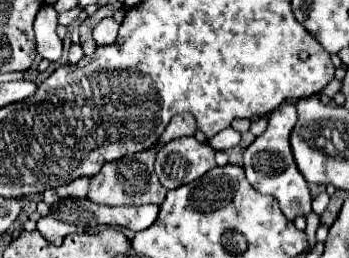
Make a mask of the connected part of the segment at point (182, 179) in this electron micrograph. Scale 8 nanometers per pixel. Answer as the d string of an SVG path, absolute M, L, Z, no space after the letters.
M179 137L163 145L155 159L155 173L163 187L177 189L203 177L215 167L215 151L195 137Z

